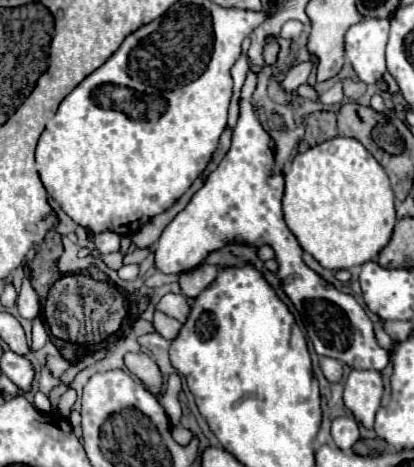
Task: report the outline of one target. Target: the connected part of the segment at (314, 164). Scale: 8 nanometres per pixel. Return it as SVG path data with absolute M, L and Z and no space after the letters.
M333 137L303 153L297 153L291 169L285 173L285 223L297 237L301 249L311 253L325 269L331 271L363 265L379 255L379 251L389 243L391 231L397 223L393 201L395 195L391 191L385 169L357 139L351 137Z

